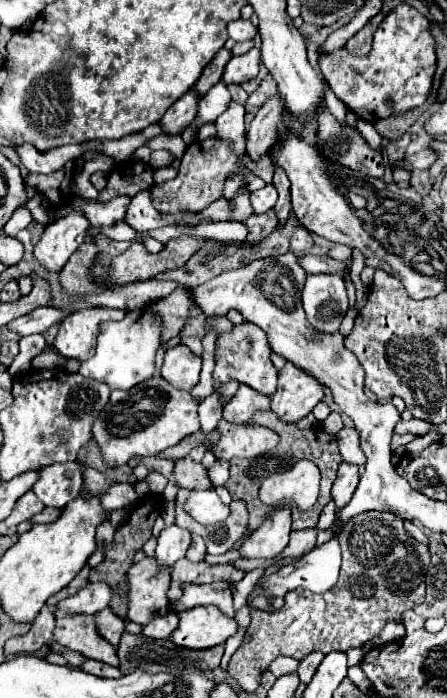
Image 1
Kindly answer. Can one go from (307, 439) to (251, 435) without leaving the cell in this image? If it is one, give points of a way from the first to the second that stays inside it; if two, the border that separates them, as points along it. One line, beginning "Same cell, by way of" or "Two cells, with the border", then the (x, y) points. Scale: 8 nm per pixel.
Two cells, with the border (230, 461), (235, 457), (255, 458), (260, 456), (260, 454), (273, 450), (280, 443), (280, 437), (274, 430), (270, 430), (266, 426), (249, 423)

